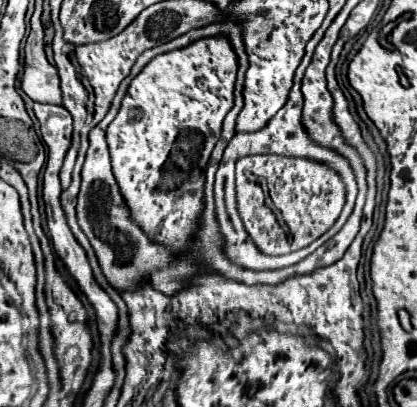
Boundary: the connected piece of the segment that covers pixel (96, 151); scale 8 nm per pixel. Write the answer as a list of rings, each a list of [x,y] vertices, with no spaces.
[[[314,80],[314,142],[318,146],[324,148],[332,148],[336,150],[340,156],[344,156],[352,170],[354,170],[354,178],[358,184],[358,198],[354,204],[354,210],[350,214],[350,218],[346,220],[344,228],[330,238],[326,244],[322,244],[316,252],[312,252],[308,258],[304,258],[302,262],[290,266],[290,268],[282,268],[282,270],[274,270],[274,272],[246,272],[244,268],[238,268],[234,264],[230,264],[230,260],[224,256],[222,252],[222,235],[219,226],[216,224],[216,216],[214,216],[214,196],[212,196],[212,184],[214,184],[214,174],[218,170],[218,160],[222,158],[222,152],[226,148],[226,144],[232,140],[232,136],[236,134],[234,130],[222,128],[222,136],[218,140],[218,144],[214,146],[214,152],[210,156],[208,168],[206,168],[206,182],[204,182],[204,208],[202,214],[198,216],[200,220],[199,227],[194,234],[193,240],[188,242],[184,252],[172,252],[170,248],[162,248],[162,244],[154,244],[146,232],[130,218],[130,208],[126,206],[120,190],[118,190],[118,182],[112,174],[110,168],[110,150],[106,144],[106,136],[104,136],[104,128],[96,126],[90,132],[90,148],[86,154],[86,162],[82,168],[82,188],[78,194],[78,224],[80,228],[86,232],[90,244],[96,250],[98,262],[102,266],[102,272],[106,274],[108,282],[120,290],[120,292],[134,292],[138,290],[138,286],[142,286],[144,282],[150,282],[150,286],[166,296],[174,296],[180,290],[188,288],[190,280],[198,274],[202,274],[204,270],[216,272],[228,280],[236,280],[236,282],[244,282],[244,284],[268,284],[268,286],[276,286],[292,276],[304,276],[310,274],[318,268],[330,266],[334,264],[338,258],[344,256],[348,244],[354,240],[358,228],[360,228],[360,220],[362,220],[362,204],[366,200],[366,168],[362,164],[362,158],[358,156],[358,152],[354,152],[354,148],[342,144],[342,136],[338,136],[338,128],[334,128],[334,122],[330,122],[330,108],[332,108],[334,100],[326,88],[326,80]]]

